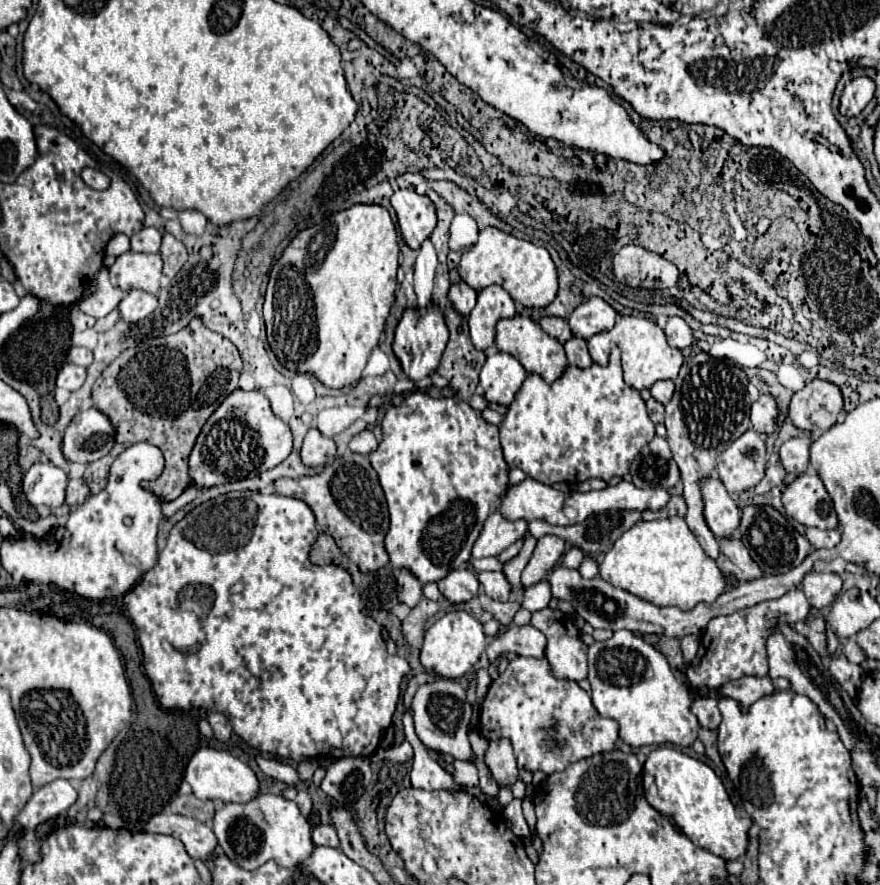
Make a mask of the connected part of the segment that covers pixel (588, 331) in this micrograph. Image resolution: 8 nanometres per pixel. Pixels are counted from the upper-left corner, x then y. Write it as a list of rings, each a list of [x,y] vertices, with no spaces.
[[[588,298],[584,300],[568,318],[574,336],[592,338],[598,332],[606,332],[614,328],[616,310],[606,304],[602,298]]]

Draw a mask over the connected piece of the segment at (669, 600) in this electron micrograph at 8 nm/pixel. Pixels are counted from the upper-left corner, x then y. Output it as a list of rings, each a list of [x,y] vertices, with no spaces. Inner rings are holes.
[[[682,516],[652,522],[640,520],[626,530],[604,556],[600,576],[656,606],[678,606],[682,610],[692,610],[700,602],[710,604],[726,590],[726,578],[716,560],[702,550]]]

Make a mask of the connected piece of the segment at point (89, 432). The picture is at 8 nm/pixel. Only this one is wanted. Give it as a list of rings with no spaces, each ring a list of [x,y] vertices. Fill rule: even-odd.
[[[96,408],[78,412],[68,424],[62,440],[62,454],[68,462],[90,464],[106,456],[114,446],[116,430]]]

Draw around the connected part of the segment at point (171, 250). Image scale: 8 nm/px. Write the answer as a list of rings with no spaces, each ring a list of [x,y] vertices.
[[[172,234],[162,236],[162,246],[160,246],[160,256],[164,260],[164,274],[174,278],[178,270],[184,266],[188,260],[188,252],[180,240],[176,240]]]

